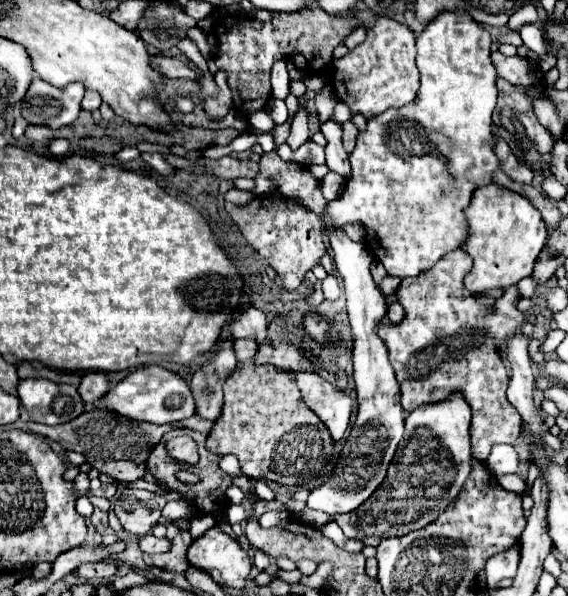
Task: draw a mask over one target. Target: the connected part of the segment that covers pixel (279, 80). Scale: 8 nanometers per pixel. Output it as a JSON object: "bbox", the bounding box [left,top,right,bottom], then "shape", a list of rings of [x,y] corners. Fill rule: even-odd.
{"bbox":[272,61,290,101],"shape":[[[276,61],[272,67],[272,95],[282,101],[290,95],[290,75],[282,61]]]}

